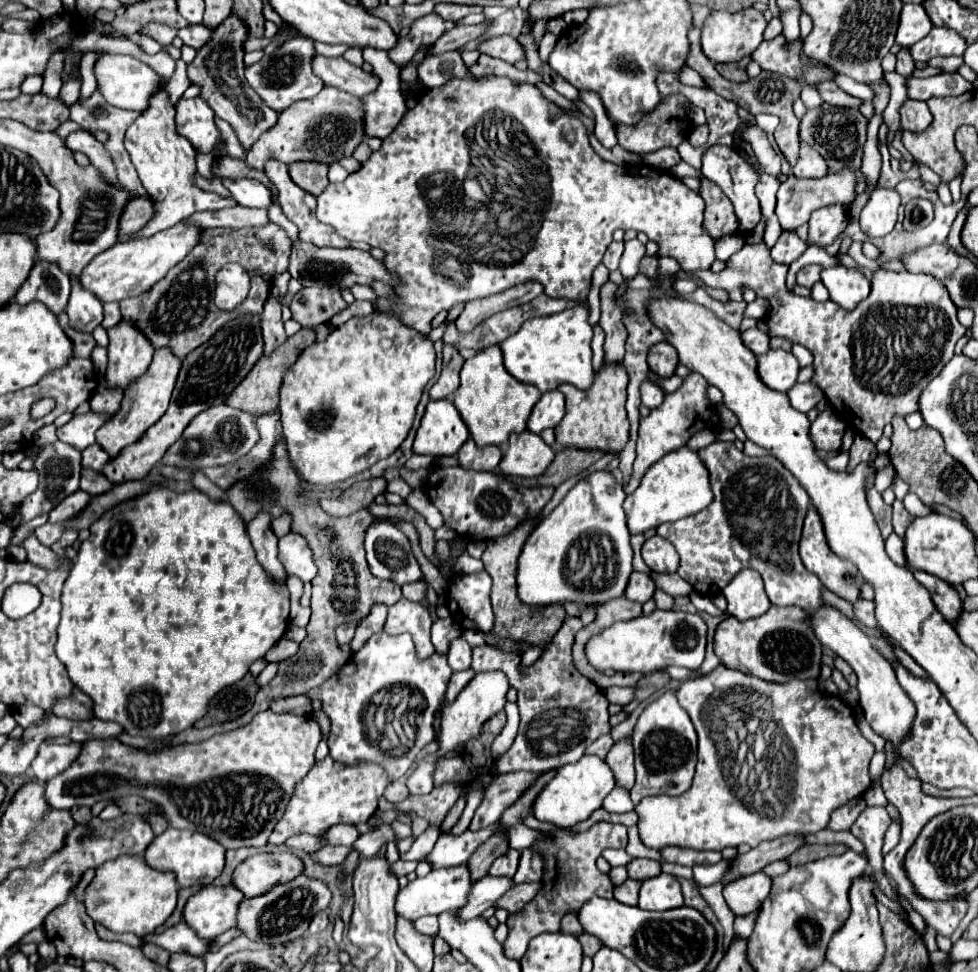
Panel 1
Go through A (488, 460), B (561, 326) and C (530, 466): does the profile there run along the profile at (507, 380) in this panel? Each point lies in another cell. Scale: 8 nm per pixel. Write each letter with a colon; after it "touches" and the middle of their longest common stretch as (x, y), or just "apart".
A: touches (484, 447)
B: touches (512, 375)
C: touches (511, 435)

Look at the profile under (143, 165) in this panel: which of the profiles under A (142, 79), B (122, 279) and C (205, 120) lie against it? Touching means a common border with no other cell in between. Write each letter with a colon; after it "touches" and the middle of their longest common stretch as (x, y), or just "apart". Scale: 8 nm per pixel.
A: touches (152, 95)
B: touches (160, 230)
C: touches (180, 133)

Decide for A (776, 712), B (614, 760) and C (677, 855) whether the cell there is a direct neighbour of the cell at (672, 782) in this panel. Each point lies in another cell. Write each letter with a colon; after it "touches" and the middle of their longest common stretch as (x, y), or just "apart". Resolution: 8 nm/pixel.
A: touches (696, 760)
B: touches (633, 763)
C: apart

